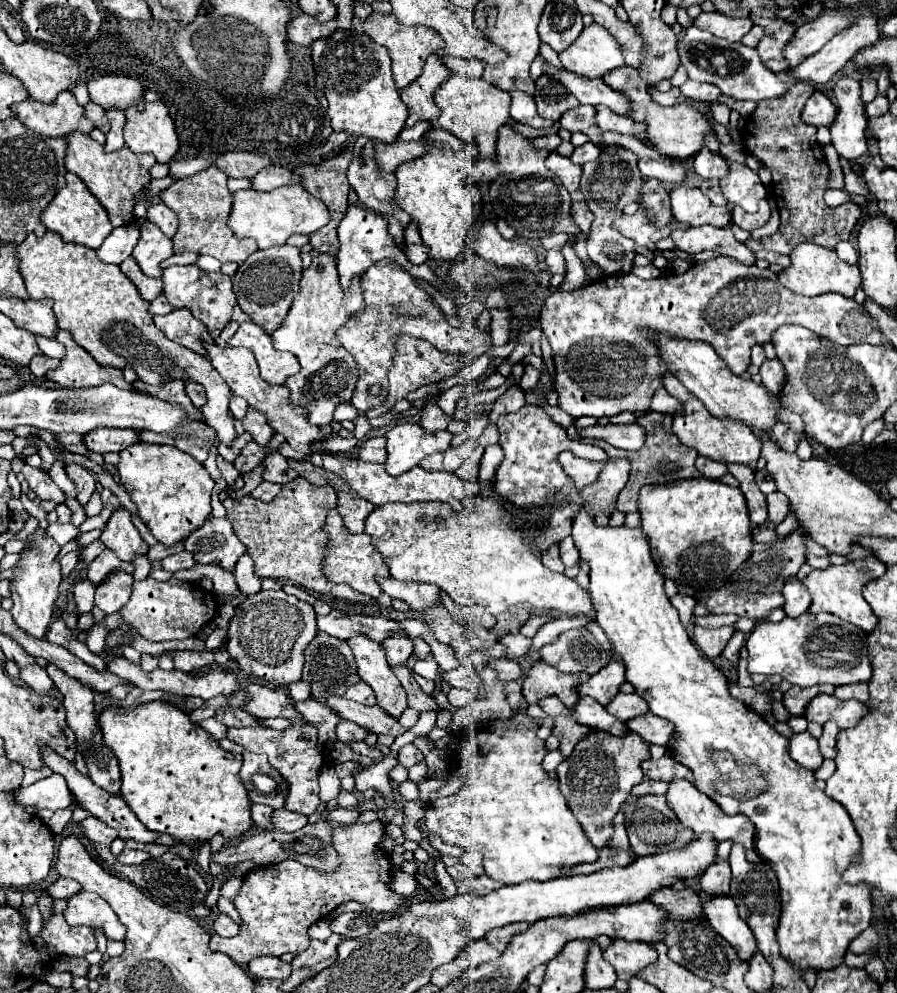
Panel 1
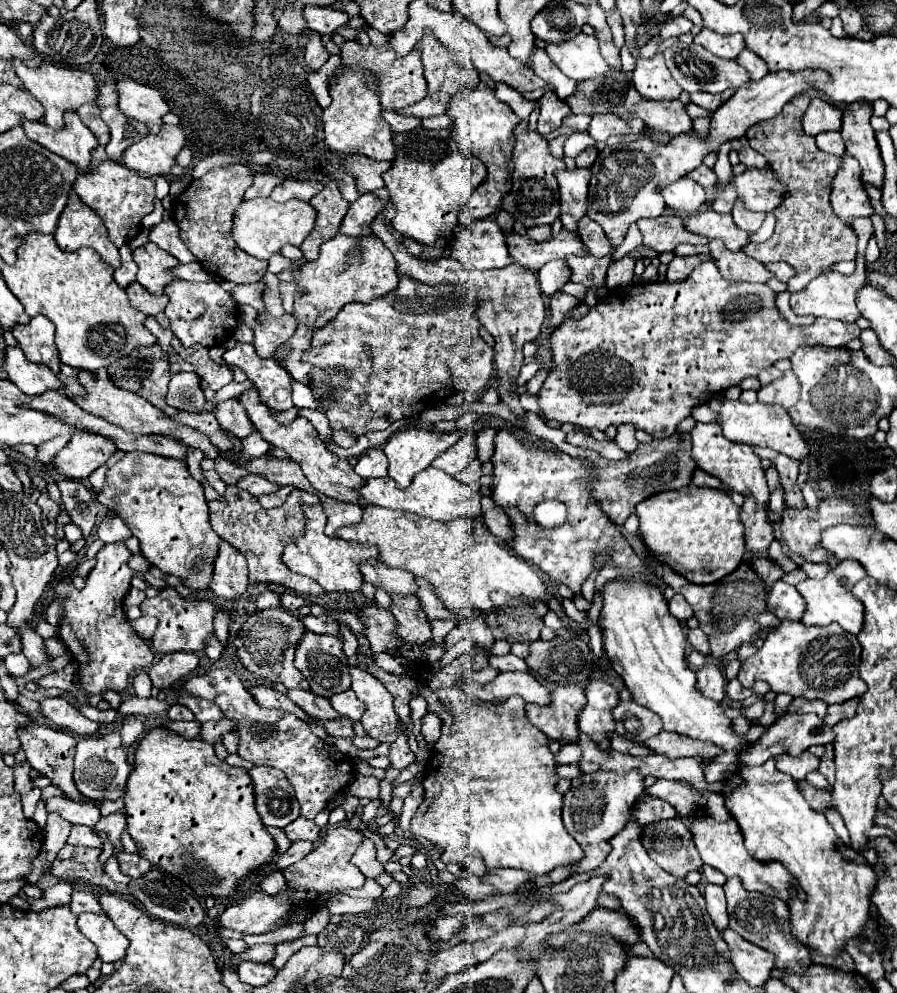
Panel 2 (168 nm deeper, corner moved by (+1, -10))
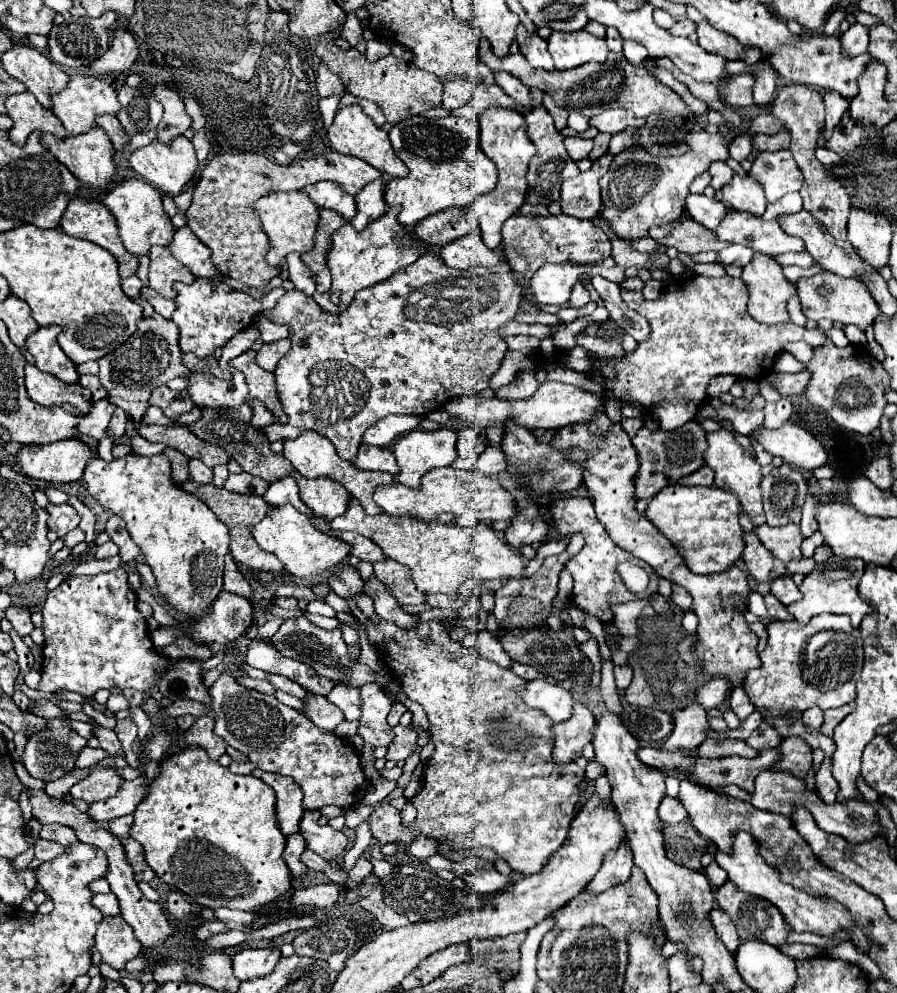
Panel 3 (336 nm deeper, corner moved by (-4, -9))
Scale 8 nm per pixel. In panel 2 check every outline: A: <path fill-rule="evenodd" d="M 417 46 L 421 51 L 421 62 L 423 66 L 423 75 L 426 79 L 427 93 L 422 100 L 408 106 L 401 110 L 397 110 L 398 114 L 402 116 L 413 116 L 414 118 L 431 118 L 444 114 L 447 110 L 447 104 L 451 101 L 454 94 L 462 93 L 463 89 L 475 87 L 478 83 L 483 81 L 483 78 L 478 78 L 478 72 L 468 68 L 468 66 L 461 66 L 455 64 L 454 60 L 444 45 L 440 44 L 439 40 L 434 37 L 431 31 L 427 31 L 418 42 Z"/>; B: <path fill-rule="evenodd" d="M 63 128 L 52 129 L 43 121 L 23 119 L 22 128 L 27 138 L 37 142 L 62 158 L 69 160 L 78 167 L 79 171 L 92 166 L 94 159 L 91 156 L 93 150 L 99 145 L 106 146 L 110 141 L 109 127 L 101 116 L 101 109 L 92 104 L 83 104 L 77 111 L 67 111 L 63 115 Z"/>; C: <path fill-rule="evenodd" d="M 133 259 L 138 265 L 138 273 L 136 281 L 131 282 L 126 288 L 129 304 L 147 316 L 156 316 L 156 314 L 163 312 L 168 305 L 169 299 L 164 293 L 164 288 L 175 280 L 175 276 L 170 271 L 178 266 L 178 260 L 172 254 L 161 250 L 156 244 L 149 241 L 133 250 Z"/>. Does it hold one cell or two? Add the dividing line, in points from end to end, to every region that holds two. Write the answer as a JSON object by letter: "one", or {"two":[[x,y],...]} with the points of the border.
{"A":"one","B":{"two":[[77,111],[81,121],[93,133],[99,144]]},"C":{"two":[[136,281],[155,295],[164,294]]}}

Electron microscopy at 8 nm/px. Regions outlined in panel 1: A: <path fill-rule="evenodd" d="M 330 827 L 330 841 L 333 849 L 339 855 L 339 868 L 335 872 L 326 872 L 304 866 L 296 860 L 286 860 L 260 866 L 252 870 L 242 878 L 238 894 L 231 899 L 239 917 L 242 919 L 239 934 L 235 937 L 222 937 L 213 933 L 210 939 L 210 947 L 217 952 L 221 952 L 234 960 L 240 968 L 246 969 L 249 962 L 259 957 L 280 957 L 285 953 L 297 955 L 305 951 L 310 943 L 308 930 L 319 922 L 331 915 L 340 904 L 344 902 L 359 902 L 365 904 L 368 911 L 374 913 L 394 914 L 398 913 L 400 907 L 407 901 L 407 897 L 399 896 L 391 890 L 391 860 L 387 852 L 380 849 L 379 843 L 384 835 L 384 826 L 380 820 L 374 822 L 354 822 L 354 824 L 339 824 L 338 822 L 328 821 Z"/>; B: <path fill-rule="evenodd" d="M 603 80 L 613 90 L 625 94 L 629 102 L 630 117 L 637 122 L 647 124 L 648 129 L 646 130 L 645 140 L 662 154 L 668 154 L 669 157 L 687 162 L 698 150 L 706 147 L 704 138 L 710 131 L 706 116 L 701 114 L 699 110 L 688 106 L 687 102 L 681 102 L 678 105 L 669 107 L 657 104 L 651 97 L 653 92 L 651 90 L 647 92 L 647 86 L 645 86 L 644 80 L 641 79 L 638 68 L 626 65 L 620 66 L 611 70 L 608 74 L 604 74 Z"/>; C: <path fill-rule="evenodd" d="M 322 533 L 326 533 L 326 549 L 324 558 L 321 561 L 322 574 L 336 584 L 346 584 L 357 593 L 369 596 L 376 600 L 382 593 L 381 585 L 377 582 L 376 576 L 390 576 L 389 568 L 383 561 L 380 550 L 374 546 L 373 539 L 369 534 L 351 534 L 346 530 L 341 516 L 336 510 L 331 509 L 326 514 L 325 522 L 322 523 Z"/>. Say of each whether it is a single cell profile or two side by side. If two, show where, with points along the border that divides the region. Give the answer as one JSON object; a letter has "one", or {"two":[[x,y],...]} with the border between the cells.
{"A":"one","B":"one","C":"one"}

